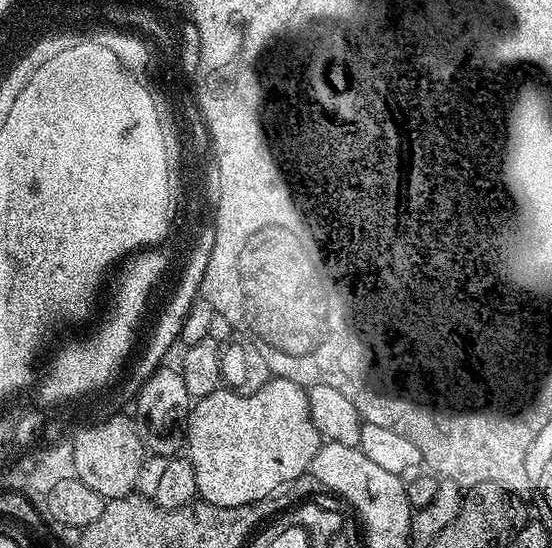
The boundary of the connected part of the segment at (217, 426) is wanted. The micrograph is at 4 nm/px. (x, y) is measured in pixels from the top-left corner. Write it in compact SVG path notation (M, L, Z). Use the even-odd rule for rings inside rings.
M269 377L258 392L242 394L231 388L210 392L210 396L195 399L186 427L186 457L194 464L198 479L197 495L215 506L241 506L262 500L282 489L298 476L309 473L322 439L314 420L310 420L310 404L305 387L285 378Z

